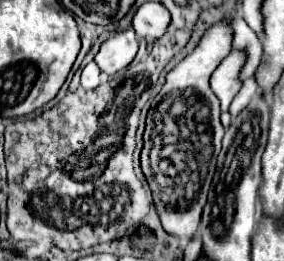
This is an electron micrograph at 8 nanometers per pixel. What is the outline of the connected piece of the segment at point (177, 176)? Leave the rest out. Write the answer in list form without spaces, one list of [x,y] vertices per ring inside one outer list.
[[[230,21],[214,23],[202,35],[196,49],[186,55],[166,75],[162,91],[154,97],[144,129],[144,147],[140,153],[142,173],[152,191],[152,203],[166,233],[190,241],[196,237],[202,209],[214,177],[214,161],[222,149],[224,127],[220,123],[220,101],[210,87],[214,69],[232,51]]]

